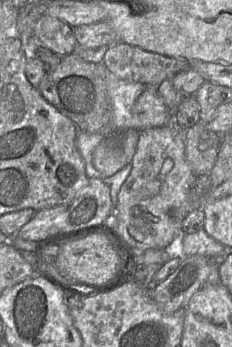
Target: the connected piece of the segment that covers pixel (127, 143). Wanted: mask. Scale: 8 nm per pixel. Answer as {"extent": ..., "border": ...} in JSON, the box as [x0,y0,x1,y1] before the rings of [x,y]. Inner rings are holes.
{"extent":[93,128,139,179],"border":[[[135,128],[113,131],[99,143],[93,154],[93,165],[102,179],[113,176],[132,162],[139,134]]]}

